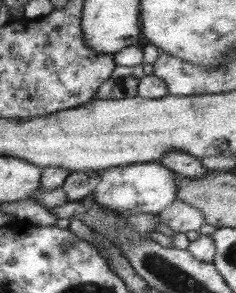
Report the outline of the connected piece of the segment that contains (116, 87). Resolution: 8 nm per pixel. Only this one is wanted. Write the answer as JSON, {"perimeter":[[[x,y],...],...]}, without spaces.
{"perimeter":[[[142,65],[116,66],[106,81],[100,84],[95,99],[122,99],[137,94],[137,85],[144,77]]]}

